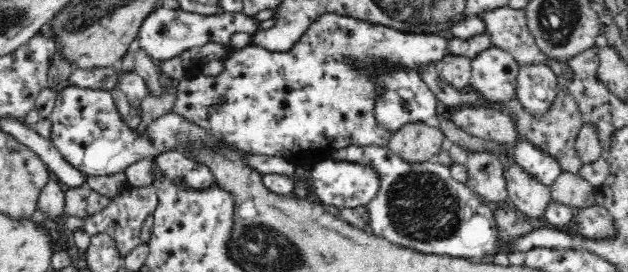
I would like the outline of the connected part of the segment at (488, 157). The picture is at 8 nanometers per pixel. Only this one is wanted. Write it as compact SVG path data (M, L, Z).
M452 144L449 154L454 163L467 169L467 187L483 196L493 207L507 199L503 163L492 152L475 152Z

